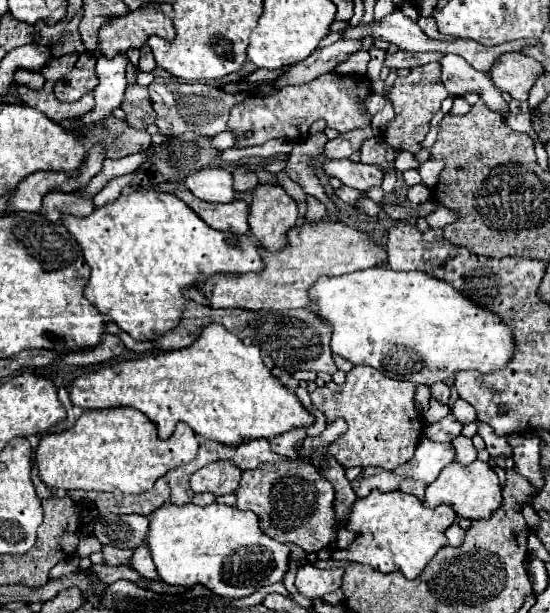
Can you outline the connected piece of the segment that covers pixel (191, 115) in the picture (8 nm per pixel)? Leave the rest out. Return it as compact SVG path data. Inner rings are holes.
M158 76L154 82L148 86L150 90L150 100L156 112L154 124L158 126L158 132L162 136L180 136L184 132L196 132L202 136L216 136L226 130L230 108L234 104L240 104L242 100L250 98L248 92L238 92L238 94L228 94L222 88L208 86L208 84L186 84L178 82L172 76Z

